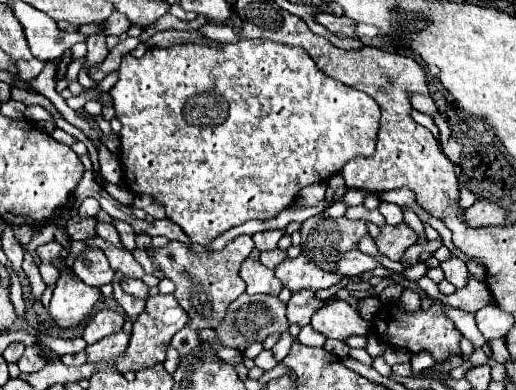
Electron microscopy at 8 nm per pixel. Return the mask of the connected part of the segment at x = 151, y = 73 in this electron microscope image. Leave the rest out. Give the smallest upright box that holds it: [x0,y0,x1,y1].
[110,41,380,247]

